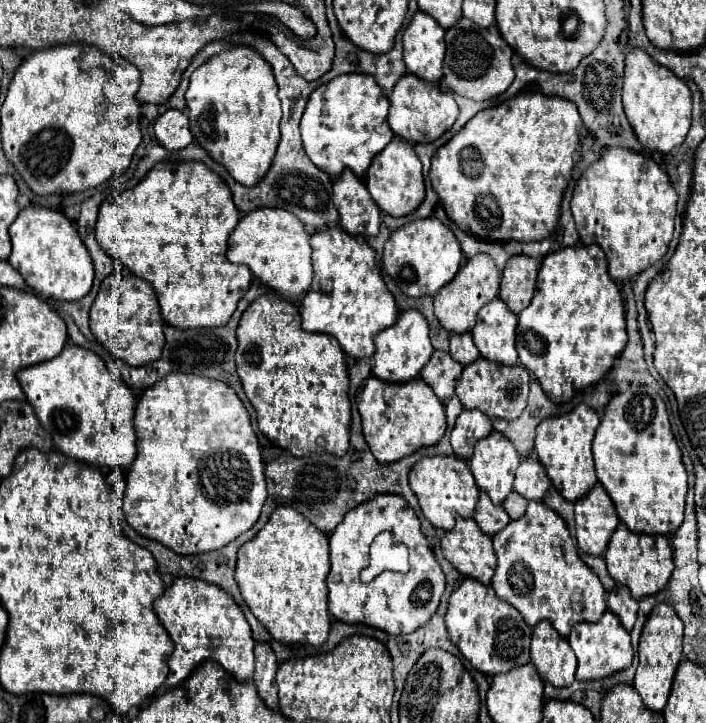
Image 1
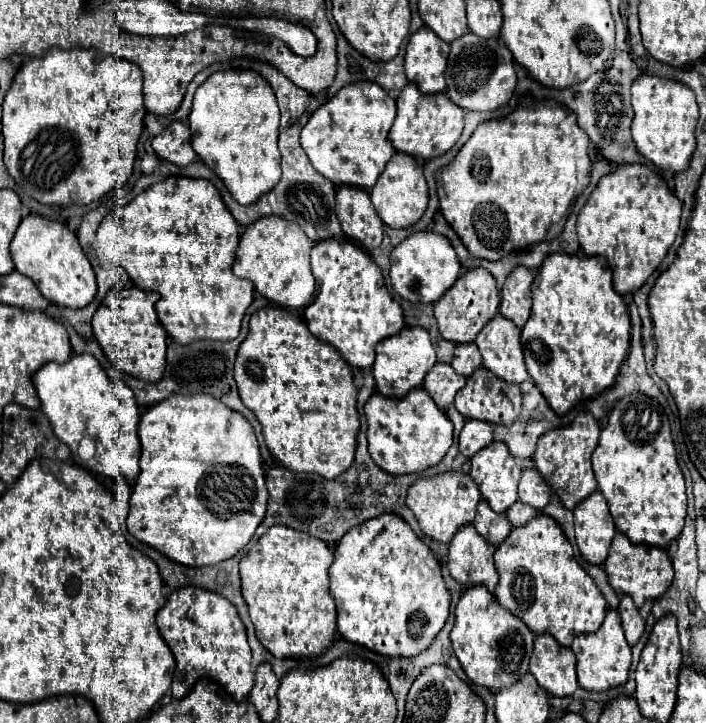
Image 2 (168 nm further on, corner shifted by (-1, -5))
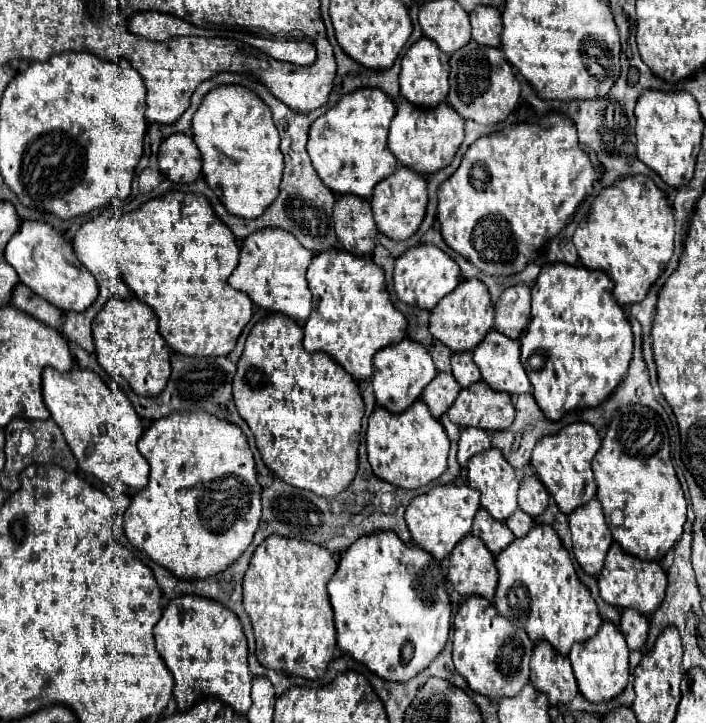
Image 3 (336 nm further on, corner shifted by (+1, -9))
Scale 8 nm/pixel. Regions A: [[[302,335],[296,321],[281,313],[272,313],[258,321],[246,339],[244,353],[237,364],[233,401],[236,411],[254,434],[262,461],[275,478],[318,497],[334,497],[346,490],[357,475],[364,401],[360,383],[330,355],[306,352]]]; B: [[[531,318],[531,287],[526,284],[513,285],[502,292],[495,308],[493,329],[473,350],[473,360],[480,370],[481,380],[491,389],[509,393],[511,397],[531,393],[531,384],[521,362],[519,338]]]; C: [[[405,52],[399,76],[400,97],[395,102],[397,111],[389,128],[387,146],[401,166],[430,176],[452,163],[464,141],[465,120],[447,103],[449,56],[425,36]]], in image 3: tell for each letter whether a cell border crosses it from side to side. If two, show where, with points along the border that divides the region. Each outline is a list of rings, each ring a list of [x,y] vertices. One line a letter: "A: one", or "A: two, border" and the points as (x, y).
A: one
B: two, border (493, 329), (502, 332), (509, 338), (518, 340)
C: two, border (400, 97), (422, 108), (434, 108), (440, 102), (446, 102)

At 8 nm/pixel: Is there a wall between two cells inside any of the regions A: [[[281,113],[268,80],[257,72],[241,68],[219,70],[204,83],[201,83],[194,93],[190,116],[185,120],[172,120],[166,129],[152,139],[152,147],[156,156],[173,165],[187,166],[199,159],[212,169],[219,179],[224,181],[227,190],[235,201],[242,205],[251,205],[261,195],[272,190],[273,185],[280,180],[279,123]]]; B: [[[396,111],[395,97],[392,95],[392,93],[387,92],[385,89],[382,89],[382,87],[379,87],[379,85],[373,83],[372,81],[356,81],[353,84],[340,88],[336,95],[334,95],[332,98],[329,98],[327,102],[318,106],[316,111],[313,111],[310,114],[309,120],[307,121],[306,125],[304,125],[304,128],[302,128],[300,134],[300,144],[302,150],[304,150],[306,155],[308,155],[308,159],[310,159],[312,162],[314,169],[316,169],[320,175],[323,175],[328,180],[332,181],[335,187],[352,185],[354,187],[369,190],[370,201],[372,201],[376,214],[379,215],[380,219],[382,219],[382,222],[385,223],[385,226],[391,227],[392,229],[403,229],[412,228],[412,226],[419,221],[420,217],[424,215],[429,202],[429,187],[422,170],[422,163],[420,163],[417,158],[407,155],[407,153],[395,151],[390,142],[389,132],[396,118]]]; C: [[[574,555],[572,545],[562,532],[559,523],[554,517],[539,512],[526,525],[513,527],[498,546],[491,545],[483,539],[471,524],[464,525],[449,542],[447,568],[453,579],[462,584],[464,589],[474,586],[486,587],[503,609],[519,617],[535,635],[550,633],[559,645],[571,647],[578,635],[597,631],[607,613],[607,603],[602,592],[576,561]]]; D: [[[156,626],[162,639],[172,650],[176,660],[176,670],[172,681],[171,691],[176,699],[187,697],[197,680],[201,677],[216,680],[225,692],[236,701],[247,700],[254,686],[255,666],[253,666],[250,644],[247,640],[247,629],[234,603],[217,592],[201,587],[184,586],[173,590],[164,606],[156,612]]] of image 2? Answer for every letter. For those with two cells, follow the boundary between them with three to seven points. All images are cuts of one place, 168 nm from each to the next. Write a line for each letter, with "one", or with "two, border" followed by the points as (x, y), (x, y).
A: two, border (186, 121), (190, 131), (188, 142), (198, 158)
B: two, border (395, 151), (382, 171), (369, 190)
C: two, border (496, 546), (492, 555), (498, 576), (494, 593)
D: one

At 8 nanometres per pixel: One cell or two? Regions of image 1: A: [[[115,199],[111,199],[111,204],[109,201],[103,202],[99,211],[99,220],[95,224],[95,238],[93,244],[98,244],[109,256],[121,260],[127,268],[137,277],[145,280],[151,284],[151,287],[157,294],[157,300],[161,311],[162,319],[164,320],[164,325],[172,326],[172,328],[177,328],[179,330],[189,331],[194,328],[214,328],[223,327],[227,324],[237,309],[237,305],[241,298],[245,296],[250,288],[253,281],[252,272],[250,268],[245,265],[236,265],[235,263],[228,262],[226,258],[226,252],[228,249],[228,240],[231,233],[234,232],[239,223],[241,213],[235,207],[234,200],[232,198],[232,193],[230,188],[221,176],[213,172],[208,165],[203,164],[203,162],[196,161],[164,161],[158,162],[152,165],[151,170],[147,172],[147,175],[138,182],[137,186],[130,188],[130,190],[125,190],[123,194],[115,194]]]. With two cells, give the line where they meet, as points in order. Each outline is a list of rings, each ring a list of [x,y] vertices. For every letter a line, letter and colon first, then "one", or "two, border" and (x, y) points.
A: one

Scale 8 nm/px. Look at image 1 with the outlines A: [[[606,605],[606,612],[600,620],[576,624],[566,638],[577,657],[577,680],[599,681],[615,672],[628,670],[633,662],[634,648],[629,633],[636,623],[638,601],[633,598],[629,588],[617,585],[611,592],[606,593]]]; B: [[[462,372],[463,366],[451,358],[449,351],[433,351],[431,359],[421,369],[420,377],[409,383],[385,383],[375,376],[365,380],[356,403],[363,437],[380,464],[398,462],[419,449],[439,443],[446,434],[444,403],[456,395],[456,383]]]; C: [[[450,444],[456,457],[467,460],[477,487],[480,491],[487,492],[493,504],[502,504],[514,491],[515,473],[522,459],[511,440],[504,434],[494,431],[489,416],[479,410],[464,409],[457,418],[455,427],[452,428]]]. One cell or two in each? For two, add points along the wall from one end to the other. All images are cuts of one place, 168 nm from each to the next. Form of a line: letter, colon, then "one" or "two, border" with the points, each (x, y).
A: two, border (607, 609), (619, 620), (629, 632)
B: two, border (420, 376), (432, 390), (444, 402)
C: two, border (494, 431), (491, 431), (474, 444), (472, 453), (467, 460)

